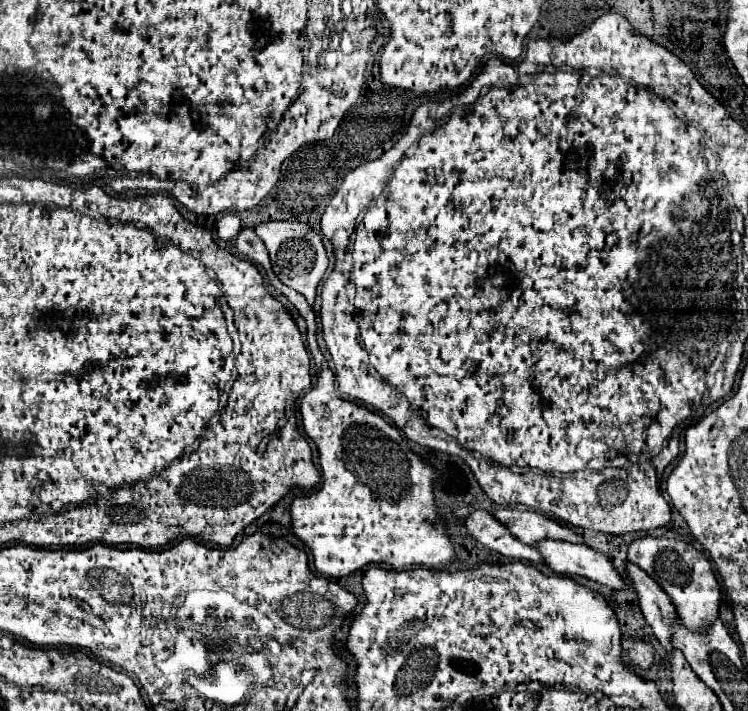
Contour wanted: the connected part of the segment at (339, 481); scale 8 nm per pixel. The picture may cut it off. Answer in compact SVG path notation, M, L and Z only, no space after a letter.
M252 227L236 235L238 253L250 263L262 267L268 281L288 297L288 301L306 319L308 349L316 363L316 385L302 397L302 425L316 443L322 467L322 489L295 497L292 503L292 531L314 555L318 573L326 577L344 577L366 565L392 565L388 569L412 567L443 568L454 559L454 549L438 519L432 481L438 473L408 449L404 437L394 425L388 425L378 413L364 405L338 397L334 373L324 361L316 343L316 315L306 299L284 285L272 271L266 247Z

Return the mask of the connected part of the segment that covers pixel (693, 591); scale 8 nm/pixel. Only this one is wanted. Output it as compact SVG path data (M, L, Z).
M640 537L630 543L628 561L636 563L642 571L648 573L648 577L652 577L666 591L686 627L702 631L718 617L718 607L722 601L720 585L714 577L708 559L690 543L668 537Z

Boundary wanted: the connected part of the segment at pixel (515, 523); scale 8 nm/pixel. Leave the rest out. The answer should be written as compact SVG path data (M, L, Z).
M500 507L492 513L518 541L522 543L536 543L542 539L560 539L568 543L582 543L582 539L572 531L562 525L558 525L552 519L546 519L544 515L536 511L520 511L520 509L510 509L510 507Z

